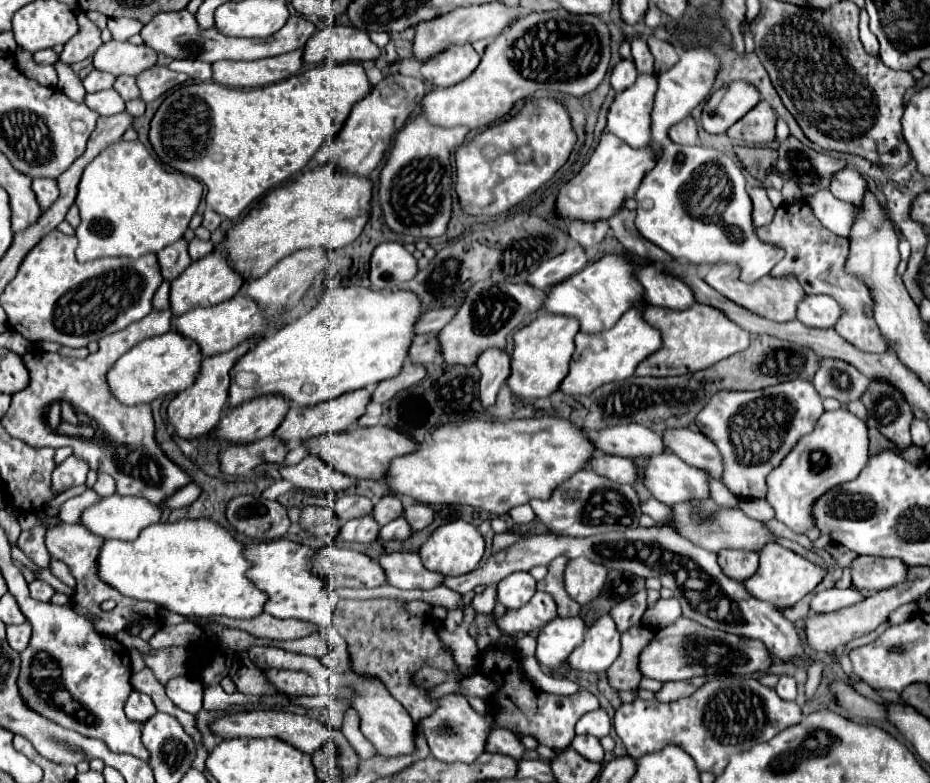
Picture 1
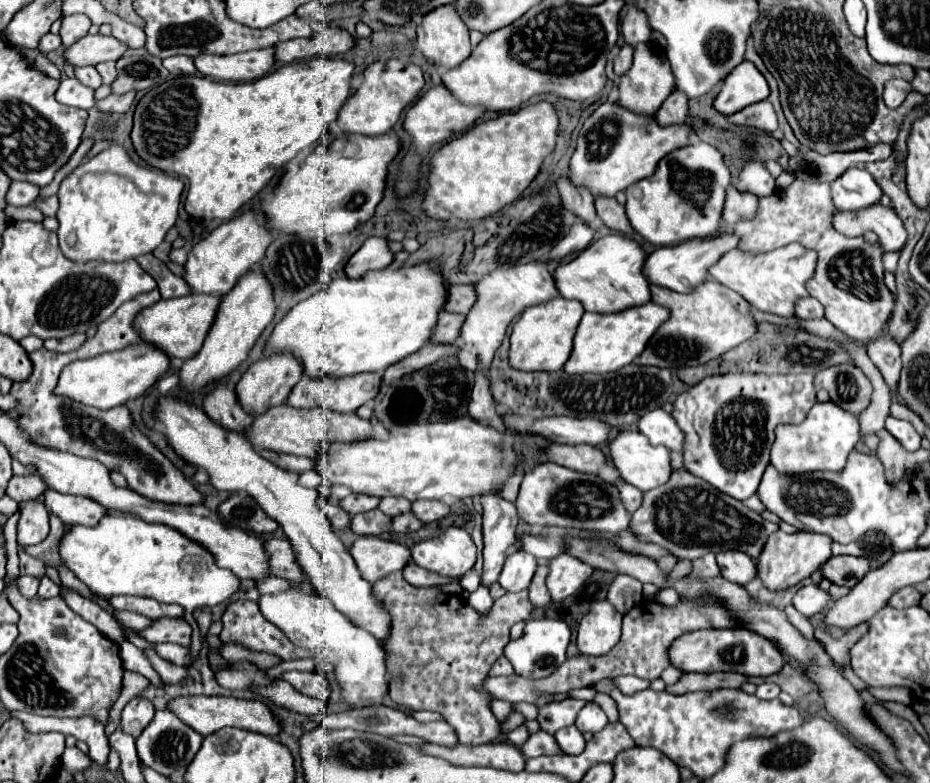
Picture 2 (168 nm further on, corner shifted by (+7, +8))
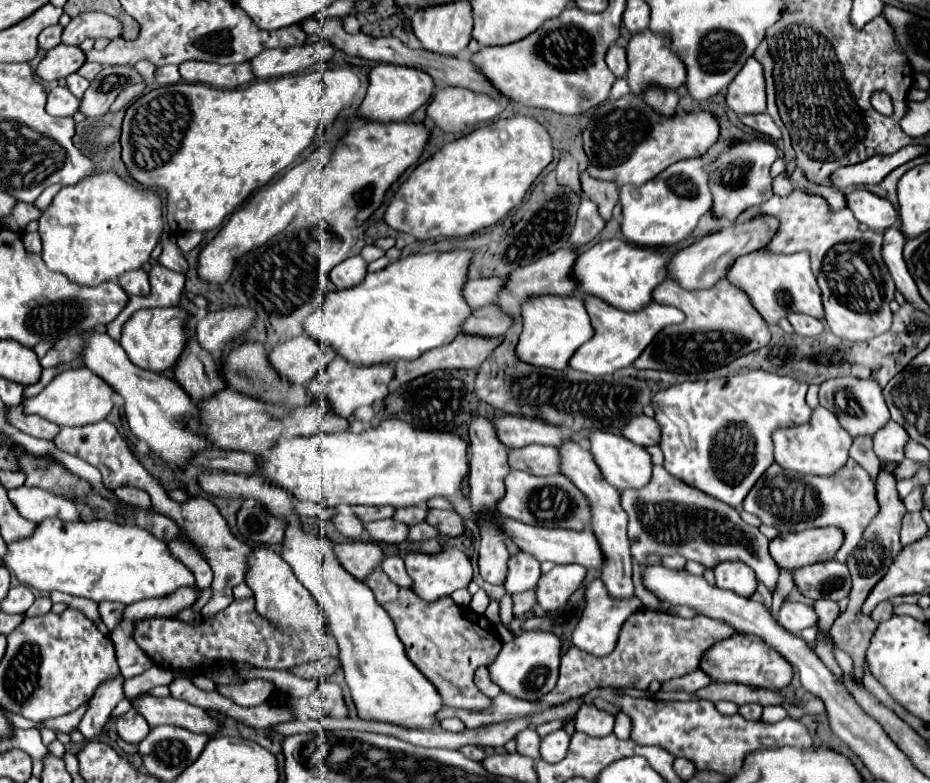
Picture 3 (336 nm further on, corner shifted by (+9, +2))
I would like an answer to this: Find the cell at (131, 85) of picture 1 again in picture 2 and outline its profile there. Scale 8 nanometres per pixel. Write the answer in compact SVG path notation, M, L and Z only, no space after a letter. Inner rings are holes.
M114 61L98 63L98 65L96 65L96 69L98 69L98 73L102 75L104 85L110 85L110 83L114 81L114 77L116 77L116 67L114 67Z

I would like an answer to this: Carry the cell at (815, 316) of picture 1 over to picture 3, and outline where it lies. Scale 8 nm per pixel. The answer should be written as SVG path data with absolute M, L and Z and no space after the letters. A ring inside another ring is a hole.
M792 313L788 315L788 321L794 325L794 331L798 335L804 337L812 337L812 335L820 335L824 331L824 323L812 315L804 315L804 313Z

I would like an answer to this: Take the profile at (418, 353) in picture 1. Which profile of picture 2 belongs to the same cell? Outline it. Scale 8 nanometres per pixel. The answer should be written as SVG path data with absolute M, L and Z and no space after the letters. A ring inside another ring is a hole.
M442 311L440 319L438 319L438 325L436 325L434 335L432 335L430 341L432 343L456 343L464 319L466 319L466 315Z

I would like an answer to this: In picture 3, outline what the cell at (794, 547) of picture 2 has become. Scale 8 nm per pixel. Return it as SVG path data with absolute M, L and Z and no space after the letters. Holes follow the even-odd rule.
M836 527L808 529L804 533L782 533L770 541L770 555L778 569L796 571L800 567L830 561L840 549L842 535Z

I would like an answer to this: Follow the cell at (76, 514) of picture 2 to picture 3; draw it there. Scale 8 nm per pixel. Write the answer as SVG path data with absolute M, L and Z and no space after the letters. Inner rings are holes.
M22 485L18 489L10 489L8 497L12 499L12 503L20 511L20 515L34 523L42 523L44 519L80 521L80 511L78 511L76 503L72 503L64 497L56 497L44 489Z

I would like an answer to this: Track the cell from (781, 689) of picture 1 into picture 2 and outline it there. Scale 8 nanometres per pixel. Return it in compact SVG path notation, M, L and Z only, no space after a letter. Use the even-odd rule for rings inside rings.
M762 683L762 685L758 685L758 689L756 689L756 697L762 699L762 701L776 699L778 695L780 695L780 687L774 685L774 683Z

